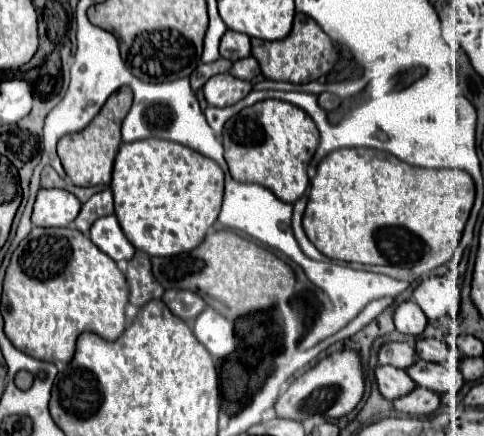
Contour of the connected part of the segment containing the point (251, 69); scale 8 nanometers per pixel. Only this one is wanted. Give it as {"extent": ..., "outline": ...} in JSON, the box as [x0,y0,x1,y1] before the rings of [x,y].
{"extent":[230,56,260,80],"outline":[[[248,56],[248,58],[242,58],[242,60],[234,62],[232,68],[230,68],[230,74],[240,78],[240,80],[254,80],[260,74],[260,66],[258,66],[256,58]]]}

